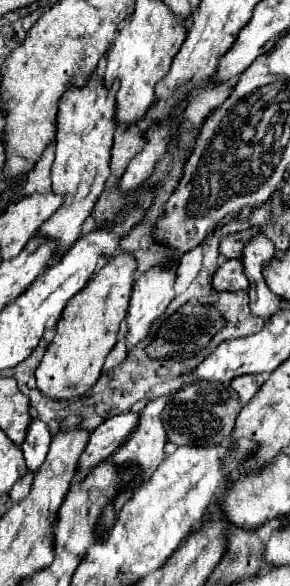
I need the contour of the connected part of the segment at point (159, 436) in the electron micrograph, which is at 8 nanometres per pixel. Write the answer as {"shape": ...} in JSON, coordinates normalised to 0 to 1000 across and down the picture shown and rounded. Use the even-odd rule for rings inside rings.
{"shape":[[[552,677],[497,695],[469,735],[407,766],[407,773],[386,776],[400,794],[462,790],[483,797],[490,814],[510,814],[566,787],[572,742],[552,718],[552,701],[572,695],[579,681],[586,677]]]}

